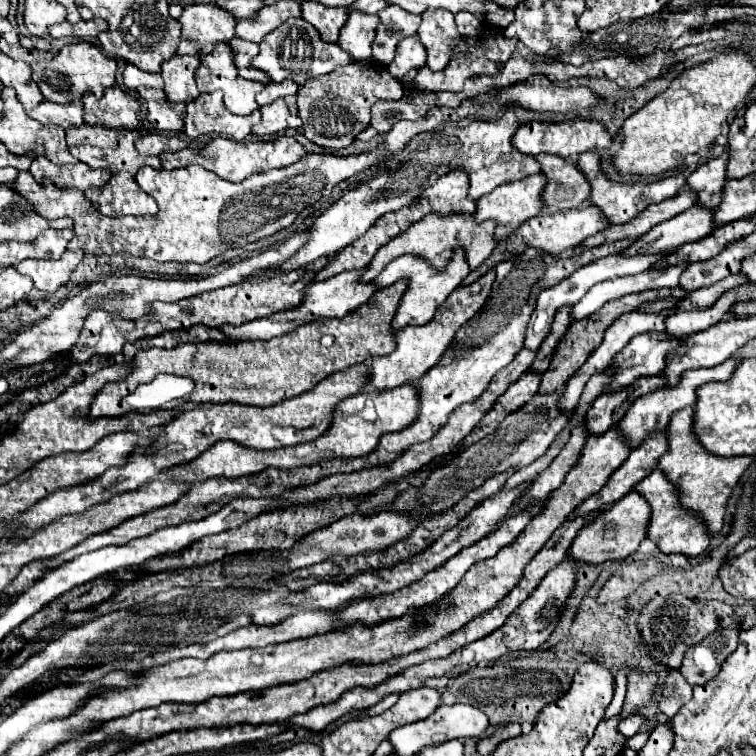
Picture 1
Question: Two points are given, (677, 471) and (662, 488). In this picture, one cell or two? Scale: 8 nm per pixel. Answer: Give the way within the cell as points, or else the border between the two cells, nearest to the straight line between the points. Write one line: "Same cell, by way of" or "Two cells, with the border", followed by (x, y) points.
Two cells, with the border (658, 468), (662, 469), (666, 473), (667, 478), (680, 490), (681, 504), (686, 509), (697, 511), (702, 515), (711, 534)

